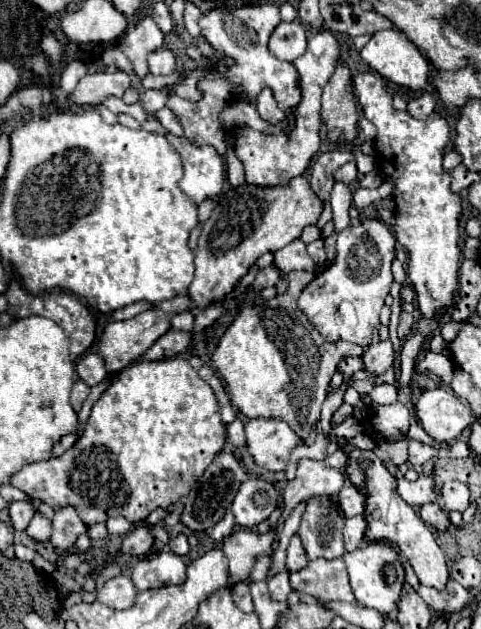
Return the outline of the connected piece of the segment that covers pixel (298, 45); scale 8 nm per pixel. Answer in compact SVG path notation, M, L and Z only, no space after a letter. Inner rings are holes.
M299 19L291 22L281 21L269 41L269 51L285 61L295 61L295 57L301 57L306 47L307 35Z

